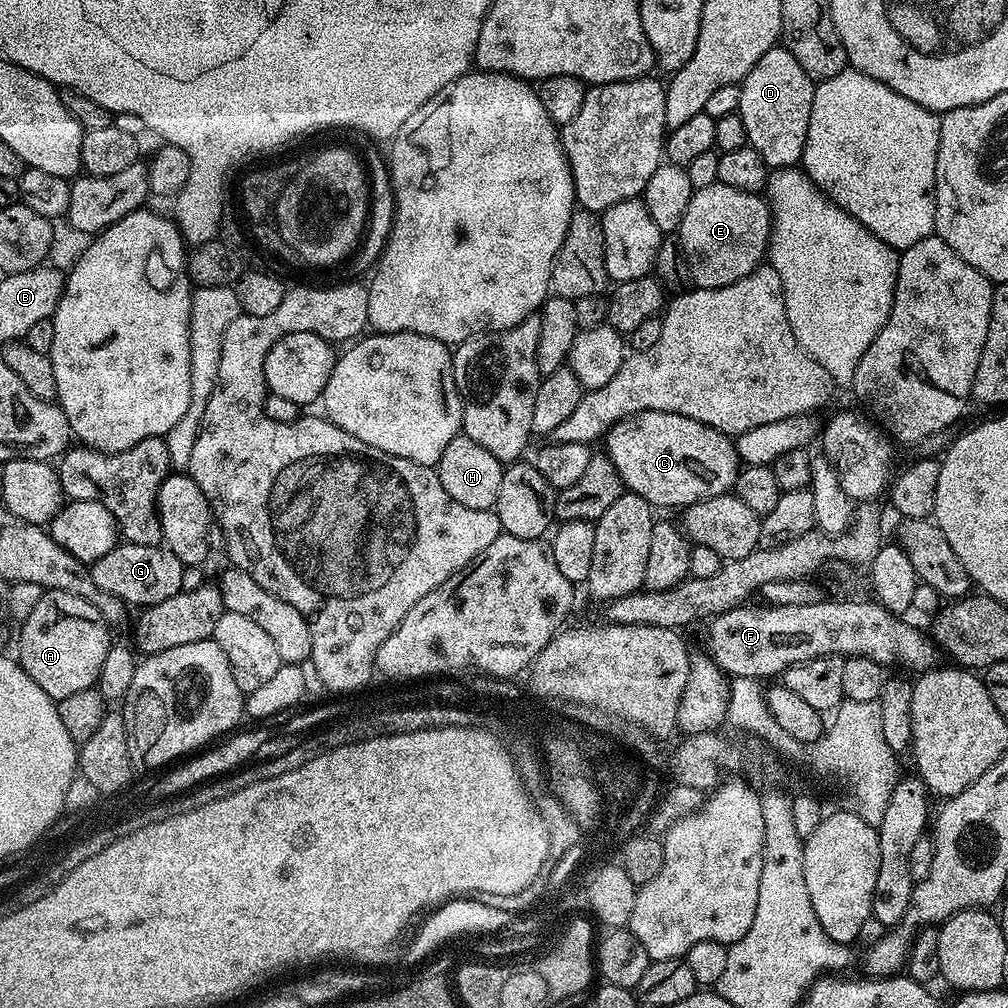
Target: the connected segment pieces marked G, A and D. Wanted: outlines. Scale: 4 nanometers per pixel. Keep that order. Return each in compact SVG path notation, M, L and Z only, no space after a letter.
M127 542L117 543L110 554L102 554L90 566L90 575L94 586L114 594L125 603L151 606L166 602L181 591L183 562L168 547L138 546Z
M62 590L43 591L30 618L23 620L18 628L20 665L51 700L58 702L78 690L97 687L102 662L106 662L108 647L114 642L108 632L110 626L86 598Z
M783 46L766 50L766 54L758 58L739 86L738 111L746 126L748 147L762 157L769 169L799 165L804 159L806 130L816 84L808 77L806 70L798 66L798 58L794 58L794 54L790 54Z

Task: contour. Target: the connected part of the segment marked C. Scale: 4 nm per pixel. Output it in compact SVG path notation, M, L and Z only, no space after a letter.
M654 410L630 416L607 432L607 440L606 450L615 462L625 489L646 498L646 502L656 510L660 508L683 510L689 504L698 503L699 500L709 500L715 496L731 493L736 483L736 476L742 467L733 437L714 430L709 424L673 412Z

